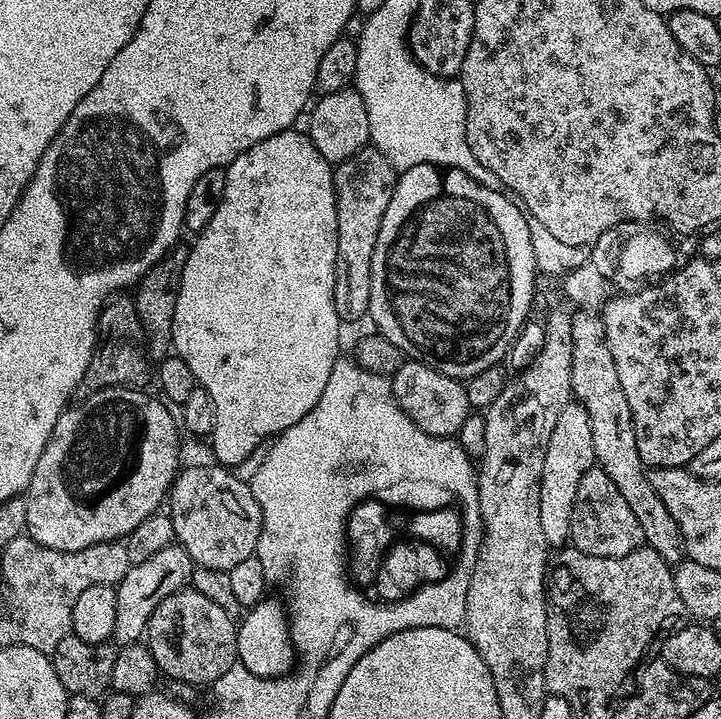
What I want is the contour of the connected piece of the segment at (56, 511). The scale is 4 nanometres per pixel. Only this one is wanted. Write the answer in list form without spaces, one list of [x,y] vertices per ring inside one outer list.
[[[107,388],[64,409],[26,489],[26,532],[34,542],[50,550],[73,552],[98,542],[123,541],[138,522],[146,522],[163,500],[165,503],[181,467],[182,432],[177,417],[168,413],[169,405],[146,393],[135,388]]]

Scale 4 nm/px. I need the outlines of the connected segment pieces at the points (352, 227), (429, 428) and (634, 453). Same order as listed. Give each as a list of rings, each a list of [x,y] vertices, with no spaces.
[[[369,146],[335,165],[334,175],[338,222],[334,302],[341,321],[348,322],[348,320],[360,320],[363,316],[365,319],[369,315],[374,246],[378,242],[378,230],[382,230],[382,218],[386,214],[386,206],[390,206],[390,198],[396,189],[398,172],[377,148]]]
[[[405,359],[401,368],[390,377],[392,393],[398,406],[426,434],[455,437],[462,422],[470,414],[466,387],[461,381],[450,378],[417,360]]]
[[[580,310],[572,316],[572,365],[570,382],[575,403],[583,404],[590,418],[590,434],[594,437],[596,464],[614,481],[622,498],[630,505],[638,526],[642,526],[644,544],[663,558],[670,566],[685,559],[684,539],[674,522],[674,514],[666,510],[666,502],[658,498],[658,490],[650,486],[644,459],[638,454],[638,442],[634,438],[634,422],[630,414],[630,402],[618,382],[618,370],[614,366],[614,354],[610,354],[604,340],[604,321],[599,315]]]

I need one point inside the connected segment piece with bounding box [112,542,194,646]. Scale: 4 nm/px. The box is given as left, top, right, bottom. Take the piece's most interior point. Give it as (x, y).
(147, 584)

